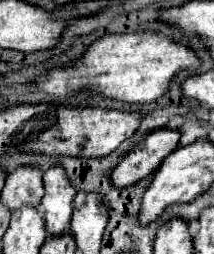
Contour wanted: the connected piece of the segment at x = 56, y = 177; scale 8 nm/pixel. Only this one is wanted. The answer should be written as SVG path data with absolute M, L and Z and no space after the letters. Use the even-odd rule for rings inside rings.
M59 165L47 169L43 181L45 181L45 195L41 199L41 205L45 209L47 233L63 235L69 231L73 197L77 191L71 185L63 167L59 167Z

